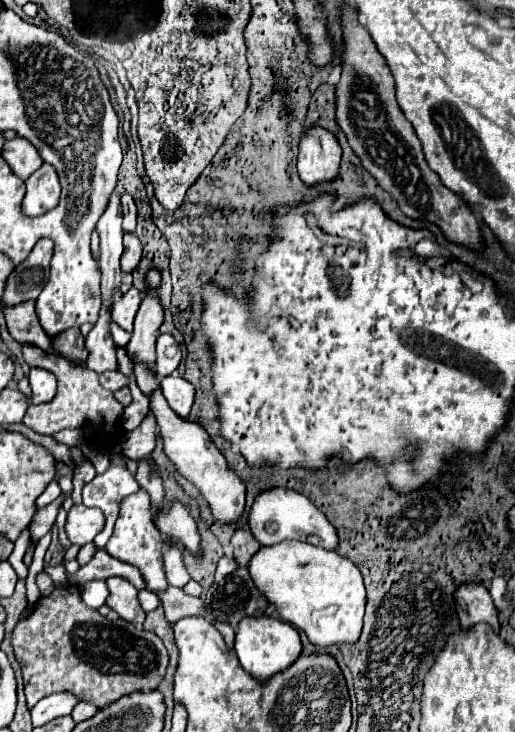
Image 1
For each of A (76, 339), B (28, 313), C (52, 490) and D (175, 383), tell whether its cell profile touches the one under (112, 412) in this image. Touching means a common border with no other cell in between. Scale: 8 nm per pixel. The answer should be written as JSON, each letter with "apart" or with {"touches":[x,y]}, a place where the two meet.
{"A":{"touches":[68,358]},"B":{"touches":[39,347]},"C":"apart","D":"apart"}

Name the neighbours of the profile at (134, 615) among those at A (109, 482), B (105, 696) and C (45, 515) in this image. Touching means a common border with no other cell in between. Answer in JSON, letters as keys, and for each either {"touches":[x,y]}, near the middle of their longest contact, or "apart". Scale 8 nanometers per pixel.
{"A":"apart","B":{"touches":[130,622]},"C":"apart"}

